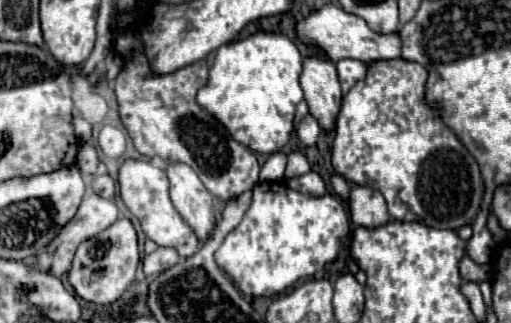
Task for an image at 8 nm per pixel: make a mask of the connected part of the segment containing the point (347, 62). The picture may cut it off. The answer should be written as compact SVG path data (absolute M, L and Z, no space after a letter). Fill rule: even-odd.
M342 59L336 63L336 69L338 69L338 79L340 79L340 85L342 93L348 93L350 87L364 79L366 77L366 71L372 63L362 63L362 61L356 61L356 59Z

